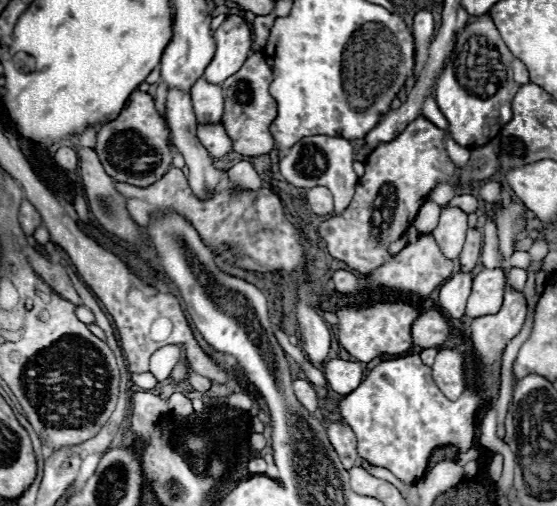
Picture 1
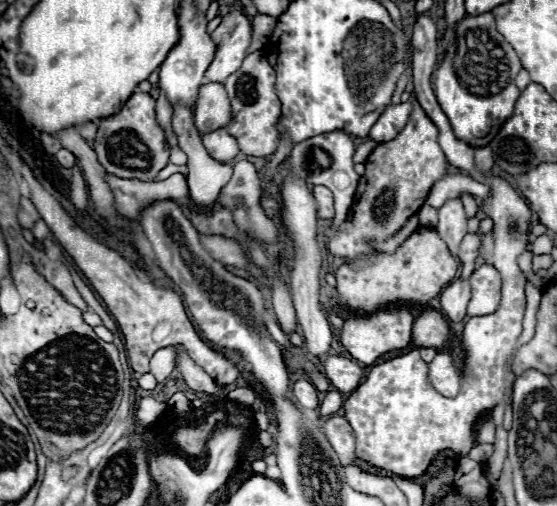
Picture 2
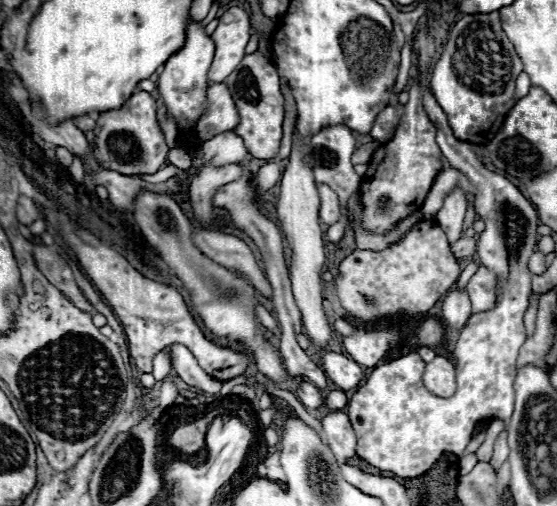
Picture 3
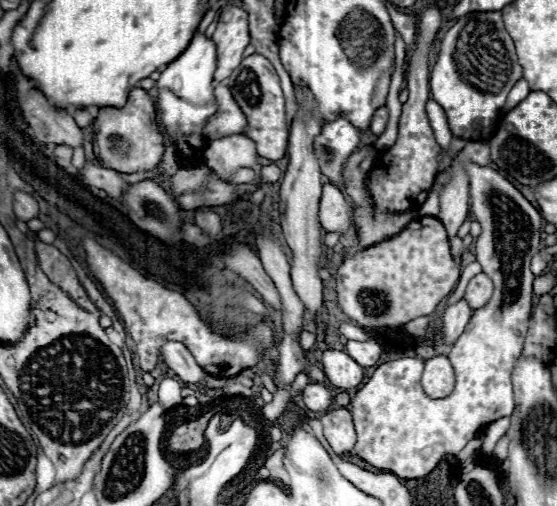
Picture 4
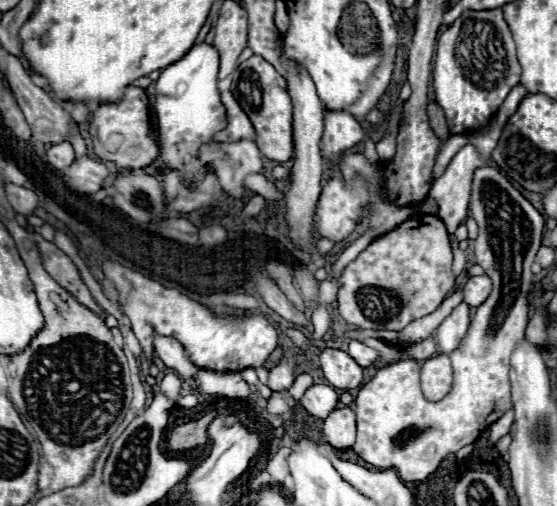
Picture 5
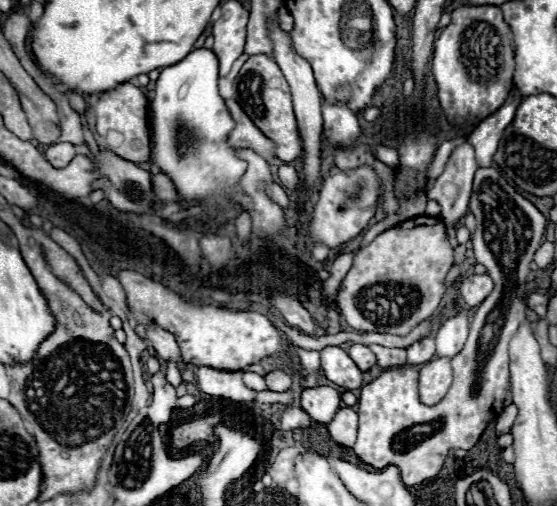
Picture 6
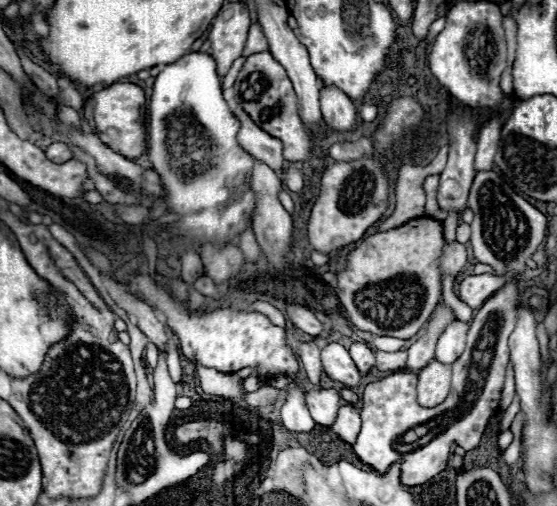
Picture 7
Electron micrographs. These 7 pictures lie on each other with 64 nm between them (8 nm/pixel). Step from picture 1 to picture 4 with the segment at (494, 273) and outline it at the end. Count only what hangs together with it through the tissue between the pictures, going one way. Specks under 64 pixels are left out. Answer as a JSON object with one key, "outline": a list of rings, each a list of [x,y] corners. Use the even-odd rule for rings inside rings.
{"outline":[[[480,272],[468,282],[464,298],[474,310],[478,310],[478,308],[484,308],[484,304],[488,304],[488,300],[492,298],[492,290],[494,290],[492,280],[484,272]]]}

